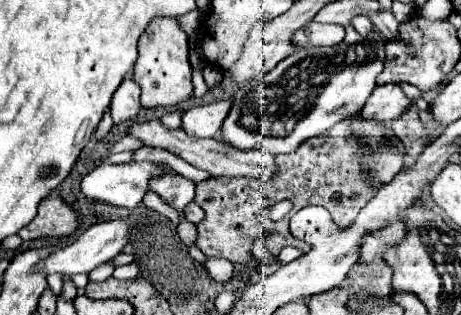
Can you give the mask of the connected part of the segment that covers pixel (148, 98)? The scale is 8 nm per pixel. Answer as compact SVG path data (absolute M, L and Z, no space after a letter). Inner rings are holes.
M157 16L147 26L139 40L139 56L133 68L133 78L141 86L141 106L175 106L187 100L193 92L191 86L191 62L189 62L189 36L181 28L177 18Z

